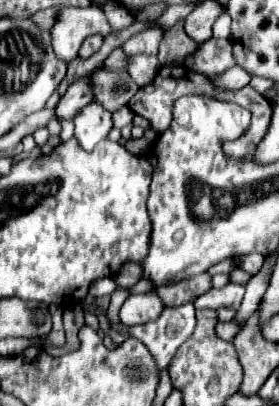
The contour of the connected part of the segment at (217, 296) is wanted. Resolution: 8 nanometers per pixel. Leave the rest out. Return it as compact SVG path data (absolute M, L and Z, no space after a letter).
M226 284L224 288L212 288L204 292L200 298L194 300L196 308L238 308L244 296L244 286L240 284Z

